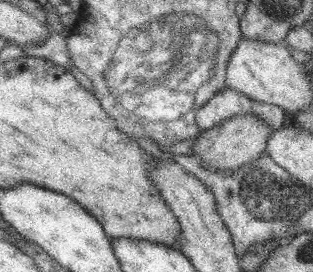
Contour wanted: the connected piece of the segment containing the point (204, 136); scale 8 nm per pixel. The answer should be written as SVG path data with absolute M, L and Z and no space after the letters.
M240 114L198 134L194 146L191 148L192 154L200 156L202 166L208 170L232 174L238 168L246 166L246 163L254 162L256 158L260 158L266 152L270 134L268 122L256 118L254 114Z

